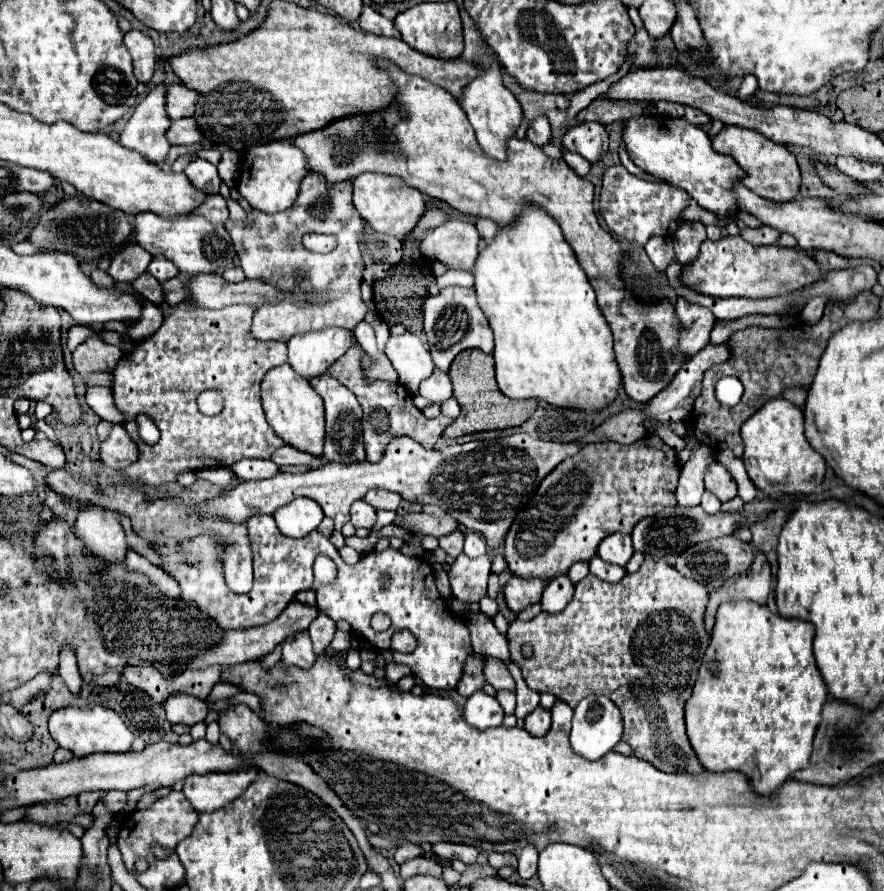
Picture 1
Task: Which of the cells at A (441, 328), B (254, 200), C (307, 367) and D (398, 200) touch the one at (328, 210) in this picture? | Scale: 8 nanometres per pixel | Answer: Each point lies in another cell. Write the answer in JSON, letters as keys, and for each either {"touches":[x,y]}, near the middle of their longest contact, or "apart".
{"A":"apart","B":{"touches":[287,207]},"C":{"touches":[319,329]},"D":{"touches":[354,206]}}

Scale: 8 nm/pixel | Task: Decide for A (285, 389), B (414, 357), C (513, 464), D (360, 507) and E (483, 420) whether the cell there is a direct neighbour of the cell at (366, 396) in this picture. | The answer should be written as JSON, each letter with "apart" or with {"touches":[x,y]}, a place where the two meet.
{"A":"apart","B":{"touches":[407,388]},"C":{"touches":[400,436]},"D":"apart","E":{"touches":[445,427]}}

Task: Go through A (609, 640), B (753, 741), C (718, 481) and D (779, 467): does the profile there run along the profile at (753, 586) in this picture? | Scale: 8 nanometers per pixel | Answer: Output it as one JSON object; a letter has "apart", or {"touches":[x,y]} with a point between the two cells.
{"A":{"touches":[704,614]},"B":{"touches":[733,600]},"C":"apart","D":"apart"}

